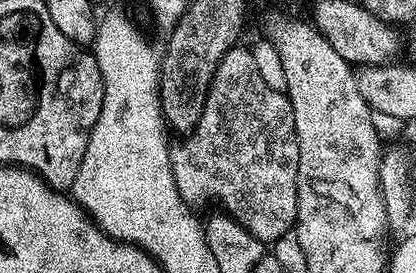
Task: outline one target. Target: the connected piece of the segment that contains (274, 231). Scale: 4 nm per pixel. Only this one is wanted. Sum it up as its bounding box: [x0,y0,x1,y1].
[171,46,299,242]

